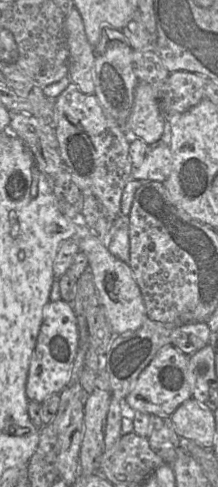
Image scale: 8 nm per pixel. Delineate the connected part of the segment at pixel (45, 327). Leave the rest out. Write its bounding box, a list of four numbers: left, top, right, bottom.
[25,299,78,404]

